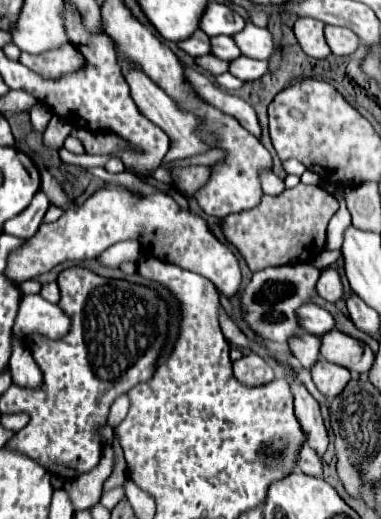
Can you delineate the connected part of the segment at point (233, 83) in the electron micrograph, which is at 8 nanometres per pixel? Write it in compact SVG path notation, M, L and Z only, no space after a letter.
M223 73L223 75L219 75L219 77L215 77L215 81L223 87L223 89L239 89L243 83L237 79L237 77L233 77L231 73Z

